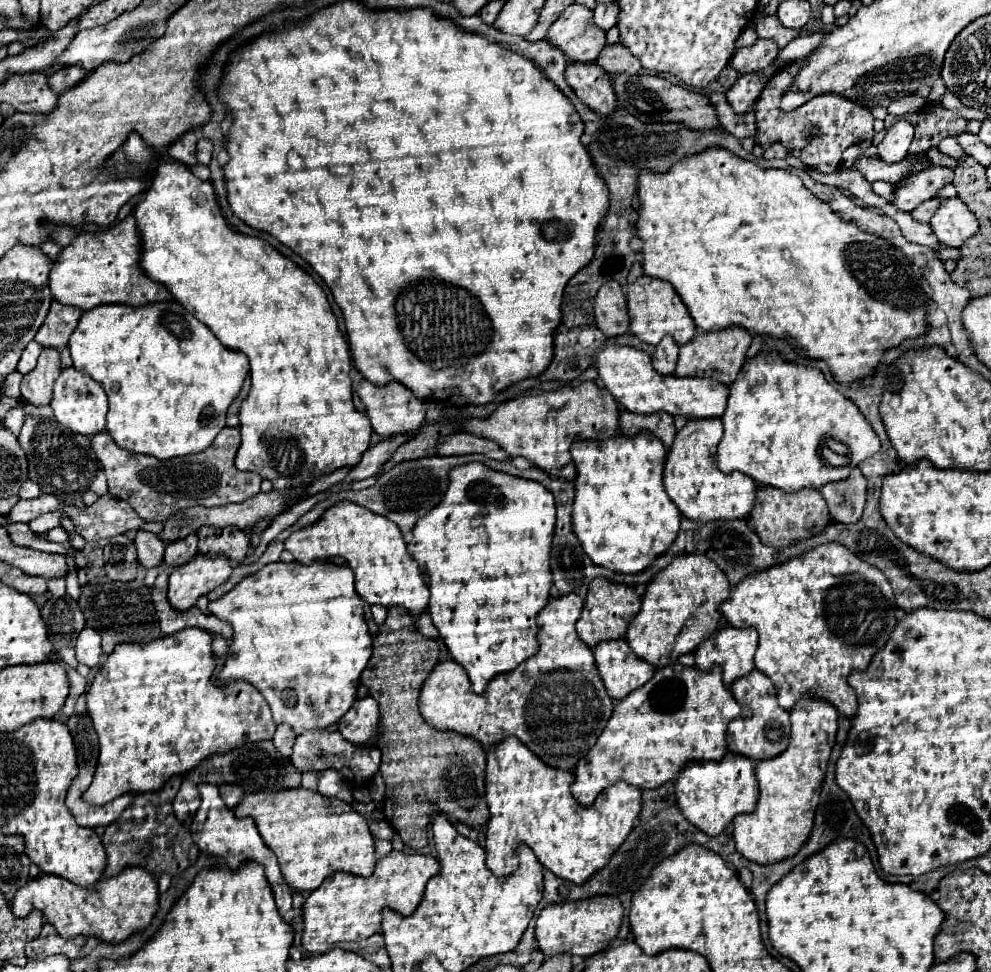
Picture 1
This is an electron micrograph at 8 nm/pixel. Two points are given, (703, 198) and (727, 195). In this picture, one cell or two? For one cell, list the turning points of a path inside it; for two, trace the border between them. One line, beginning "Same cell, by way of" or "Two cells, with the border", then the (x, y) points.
Same cell, by way of (715, 204)

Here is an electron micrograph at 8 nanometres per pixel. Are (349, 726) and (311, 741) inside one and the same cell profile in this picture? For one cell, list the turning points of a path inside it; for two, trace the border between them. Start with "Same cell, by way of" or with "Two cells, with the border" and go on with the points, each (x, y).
Two cells, with the border (338, 731), (343, 735), (343, 738), (345, 738), (345, 740), (353, 742), (353, 744), (359, 746), (373, 744)

